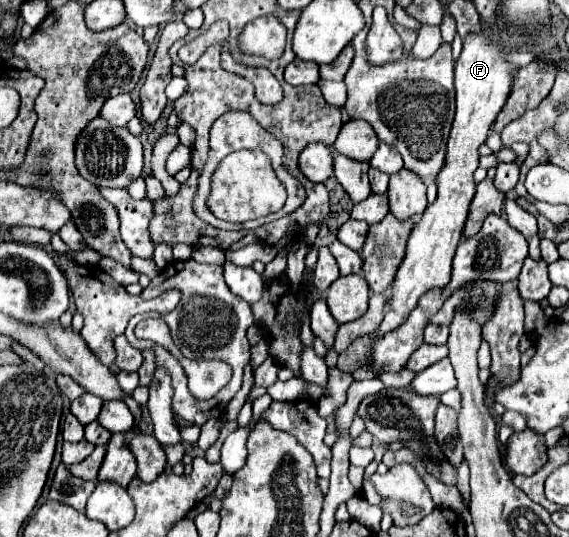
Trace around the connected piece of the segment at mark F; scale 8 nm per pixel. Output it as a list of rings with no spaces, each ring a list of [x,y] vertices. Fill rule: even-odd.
[[[486,31],[480,35],[468,35],[464,39],[464,49],[456,61],[456,117],[452,123],[450,139],[448,139],[448,151],[442,171],[438,173],[436,187],[438,197],[432,205],[426,207],[420,221],[414,225],[412,235],[408,239],[406,257],[398,269],[398,275],[394,279],[390,303],[384,311],[384,321],[380,323],[378,331],[386,333],[402,325],[410,311],[416,307],[420,295],[432,287],[444,287],[450,281],[450,269],[452,269],[452,257],[456,253],[460,233],[464,229],[464,221],[468,217],[468,205],[474,197],[476,185],[472,179],[472,173],[478,167],[478,147],[486,141],[488,131],[502,109],[502,105],[508,99],[510,83],[514,65],[504,61],[502,53],[506,51],[504,45],[490,39]]]

